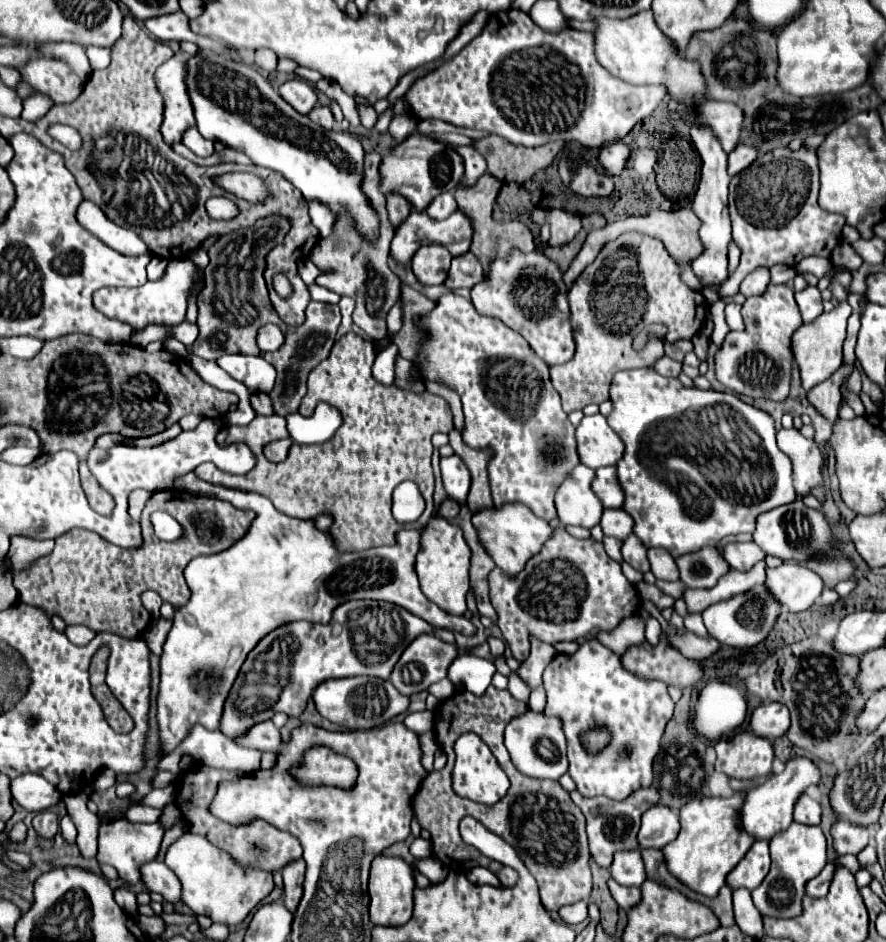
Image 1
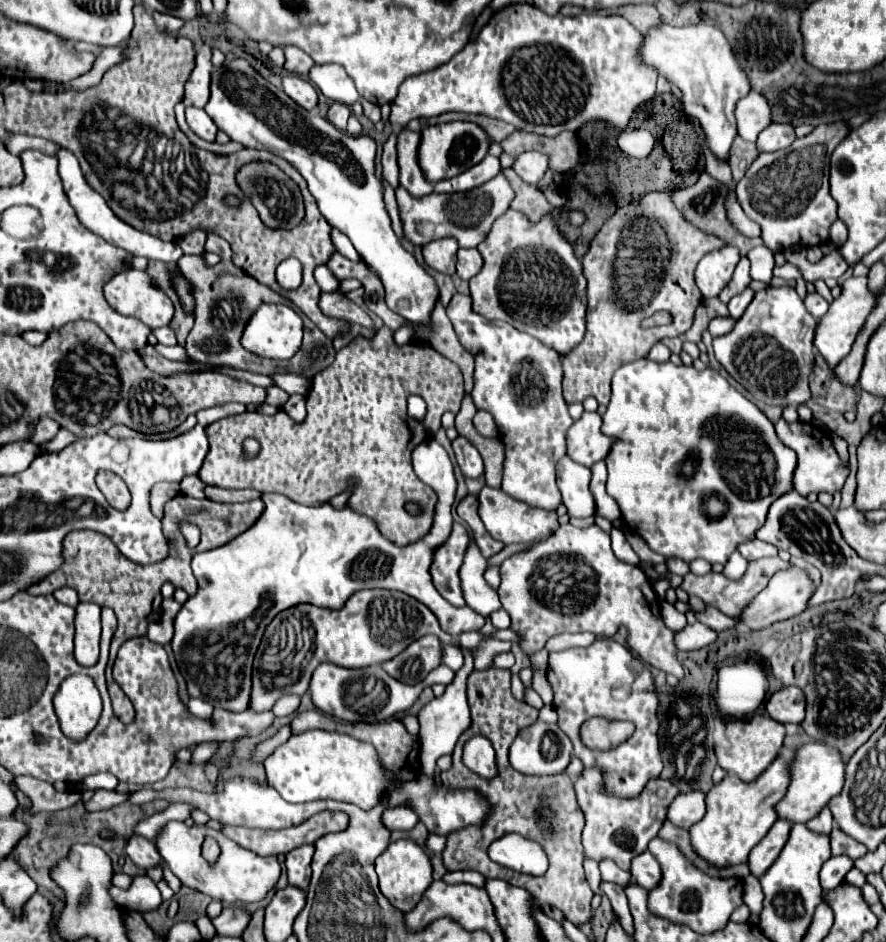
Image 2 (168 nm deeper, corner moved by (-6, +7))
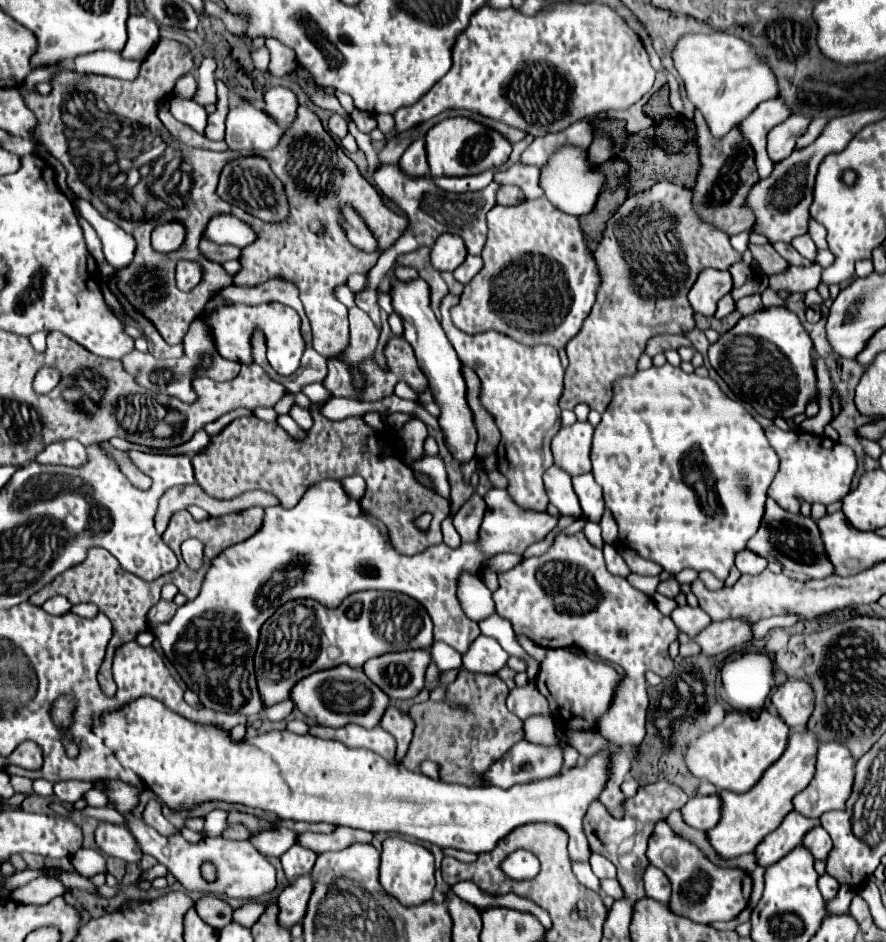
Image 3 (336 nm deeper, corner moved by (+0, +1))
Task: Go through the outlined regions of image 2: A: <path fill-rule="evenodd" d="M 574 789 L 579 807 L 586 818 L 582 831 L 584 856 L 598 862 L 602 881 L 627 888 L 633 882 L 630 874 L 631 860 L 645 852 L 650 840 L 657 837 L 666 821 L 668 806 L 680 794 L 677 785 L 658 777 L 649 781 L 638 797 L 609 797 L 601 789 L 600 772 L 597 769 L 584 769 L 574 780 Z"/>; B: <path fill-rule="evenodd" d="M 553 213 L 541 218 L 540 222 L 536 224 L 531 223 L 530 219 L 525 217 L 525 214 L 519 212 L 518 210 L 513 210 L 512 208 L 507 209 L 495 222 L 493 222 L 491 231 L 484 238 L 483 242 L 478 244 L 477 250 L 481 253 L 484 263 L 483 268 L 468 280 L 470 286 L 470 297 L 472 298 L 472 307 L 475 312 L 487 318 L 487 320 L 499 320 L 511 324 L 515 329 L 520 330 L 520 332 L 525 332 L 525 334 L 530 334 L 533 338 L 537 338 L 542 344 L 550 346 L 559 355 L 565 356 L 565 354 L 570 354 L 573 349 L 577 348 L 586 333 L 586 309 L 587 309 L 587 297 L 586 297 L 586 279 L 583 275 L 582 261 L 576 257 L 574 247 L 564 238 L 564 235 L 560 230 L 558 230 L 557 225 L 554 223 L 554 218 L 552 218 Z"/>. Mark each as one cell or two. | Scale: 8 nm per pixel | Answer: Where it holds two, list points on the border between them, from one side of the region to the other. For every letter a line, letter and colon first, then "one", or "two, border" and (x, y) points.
A: two, border (598, 863), (608, 858), (629, 871)
B: one

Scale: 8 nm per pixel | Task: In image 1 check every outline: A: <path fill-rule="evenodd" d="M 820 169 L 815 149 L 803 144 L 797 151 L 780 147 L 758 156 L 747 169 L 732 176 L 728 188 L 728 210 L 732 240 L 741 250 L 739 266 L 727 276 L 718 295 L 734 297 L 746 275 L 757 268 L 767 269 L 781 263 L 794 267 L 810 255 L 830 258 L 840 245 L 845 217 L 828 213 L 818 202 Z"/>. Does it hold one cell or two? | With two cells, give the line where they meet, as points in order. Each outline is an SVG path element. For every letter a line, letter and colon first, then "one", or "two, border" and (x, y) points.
A: one

